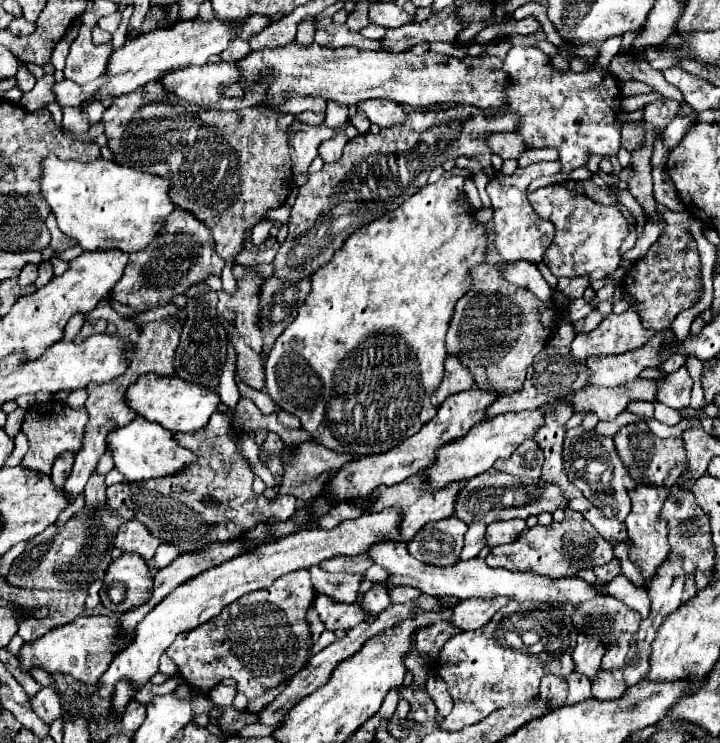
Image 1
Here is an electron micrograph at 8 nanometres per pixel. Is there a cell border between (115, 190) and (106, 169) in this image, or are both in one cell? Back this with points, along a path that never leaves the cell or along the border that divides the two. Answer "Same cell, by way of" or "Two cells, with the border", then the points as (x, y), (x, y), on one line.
Same cell, by way of (107, 180)

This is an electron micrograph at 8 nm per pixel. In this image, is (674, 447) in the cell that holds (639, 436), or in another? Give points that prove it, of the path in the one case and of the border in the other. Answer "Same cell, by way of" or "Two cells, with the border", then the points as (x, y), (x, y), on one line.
Same cell, by way of (658, 451)

